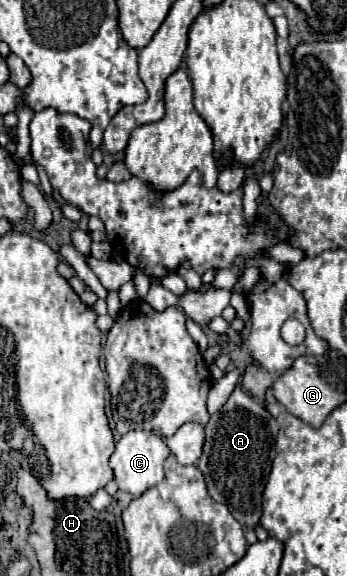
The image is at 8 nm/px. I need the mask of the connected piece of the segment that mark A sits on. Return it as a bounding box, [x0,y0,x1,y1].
[198,385,278,545]

